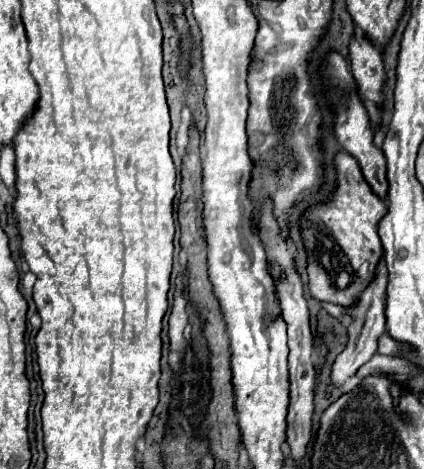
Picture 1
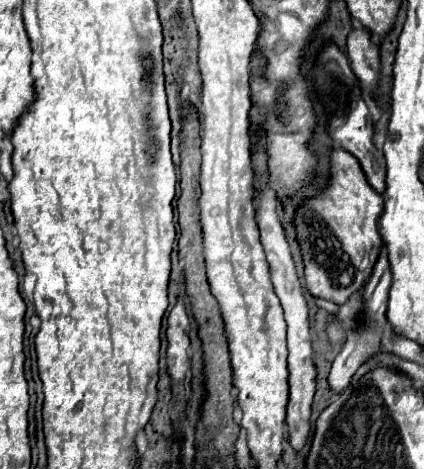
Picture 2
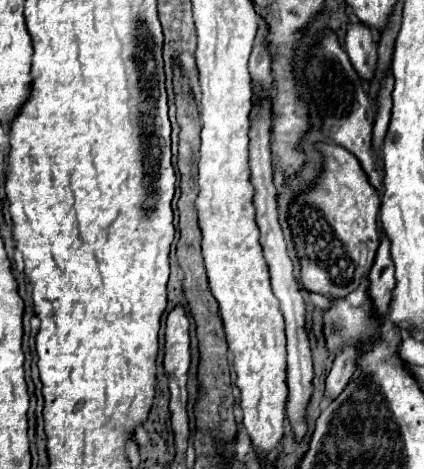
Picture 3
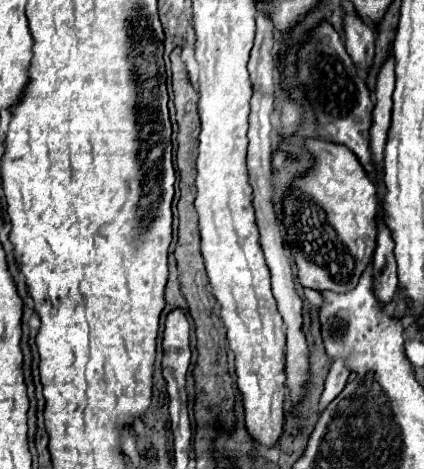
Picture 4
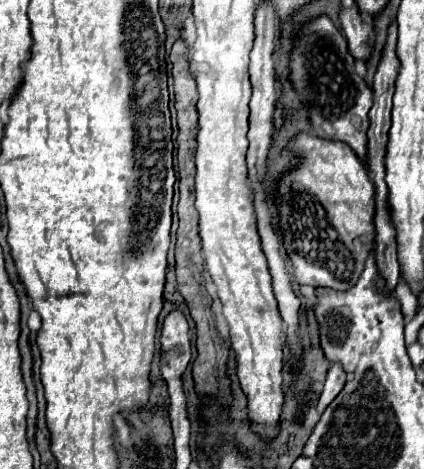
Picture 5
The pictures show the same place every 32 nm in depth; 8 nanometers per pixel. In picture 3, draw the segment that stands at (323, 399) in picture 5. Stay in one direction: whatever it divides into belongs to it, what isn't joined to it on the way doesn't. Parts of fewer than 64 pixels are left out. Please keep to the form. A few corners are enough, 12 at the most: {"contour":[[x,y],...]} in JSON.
{"contour":[[356,350],[336,356],[324,392],[322,408],[346,388],[356,370]]}

